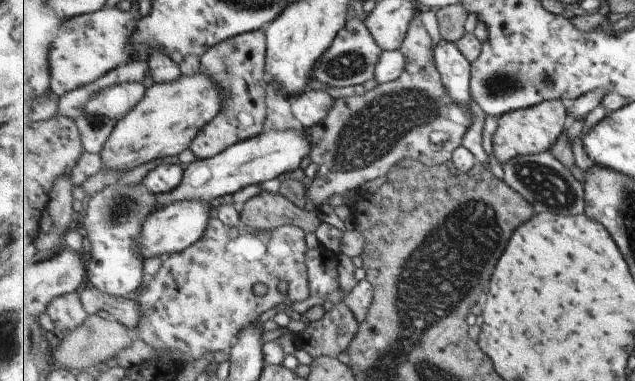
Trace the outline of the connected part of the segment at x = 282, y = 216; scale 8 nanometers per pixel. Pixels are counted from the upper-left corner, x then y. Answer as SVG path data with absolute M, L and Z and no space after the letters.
M263 191L261 194L254 196L249 202L244 204L239 218L241 225L257 231L270 231L285 225L294 225L299 226L305 233L315 233L321 225L321 221L314 211L303 210L280 192L271 193Z

